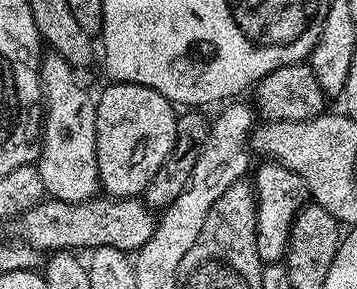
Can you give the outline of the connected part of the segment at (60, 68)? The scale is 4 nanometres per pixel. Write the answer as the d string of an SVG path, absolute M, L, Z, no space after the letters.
M48 53L41 58L40 87L44 91L42 103L46 108L46 114L42 120L42 134L38 144L38 170L45 192L51 198L67 203L85 203L87 199L93 198L97 194L100 181L96 156L96 105L93 96L88 96L76 84L76 75L77 72L62 57Z

